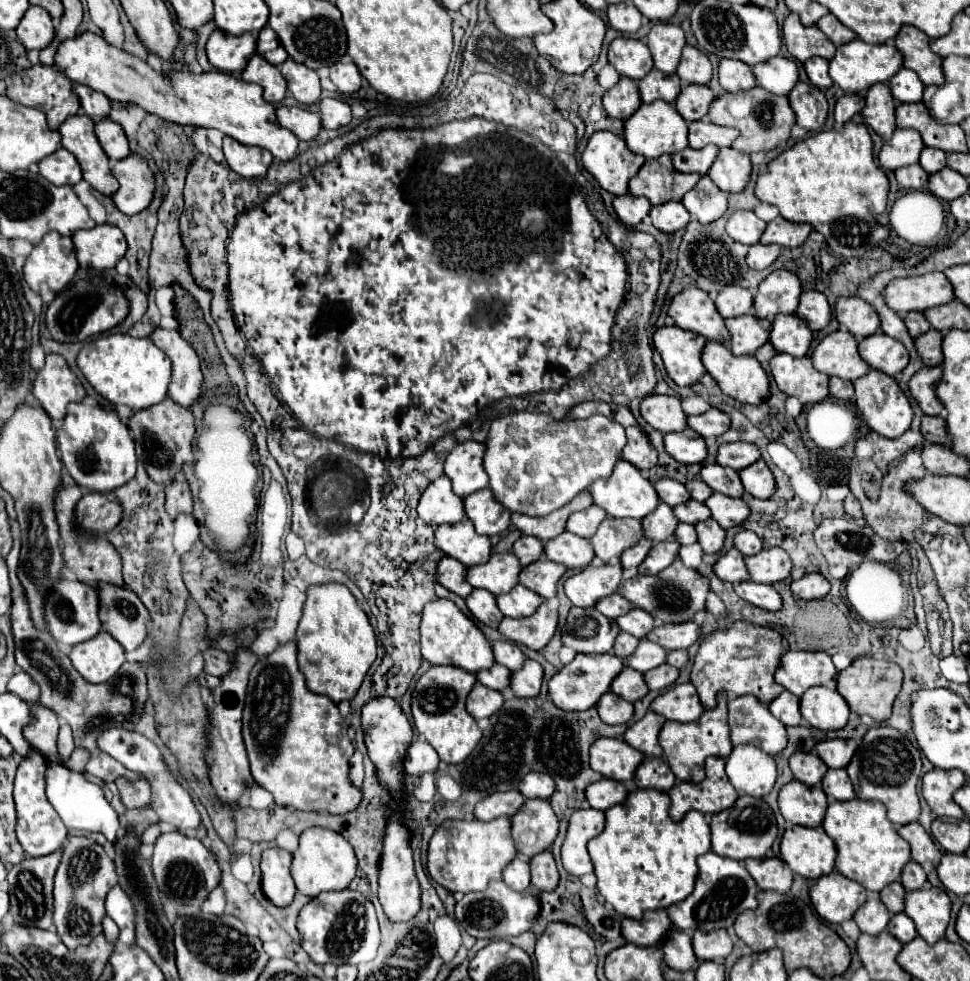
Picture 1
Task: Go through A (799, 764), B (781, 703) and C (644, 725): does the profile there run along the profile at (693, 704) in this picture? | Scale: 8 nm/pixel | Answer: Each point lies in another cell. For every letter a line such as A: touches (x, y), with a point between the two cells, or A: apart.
A: apart
B: apart
C: touches (658, 714)

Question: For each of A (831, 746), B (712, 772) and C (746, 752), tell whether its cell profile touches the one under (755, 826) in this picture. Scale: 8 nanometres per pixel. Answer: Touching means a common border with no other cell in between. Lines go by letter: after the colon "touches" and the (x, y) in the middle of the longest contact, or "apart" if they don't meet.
A: apart
B: touches (725, 809)
C: touches (751, 795)

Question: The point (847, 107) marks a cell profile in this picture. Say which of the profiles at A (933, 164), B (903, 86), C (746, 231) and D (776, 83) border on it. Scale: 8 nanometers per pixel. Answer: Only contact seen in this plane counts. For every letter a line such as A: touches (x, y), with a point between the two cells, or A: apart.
A: apart
B: apart
C: apart
D: apart

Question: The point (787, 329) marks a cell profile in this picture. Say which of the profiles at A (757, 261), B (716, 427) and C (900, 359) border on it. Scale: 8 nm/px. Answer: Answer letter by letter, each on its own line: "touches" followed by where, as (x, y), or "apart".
A: apart
B: apart
C: apart

